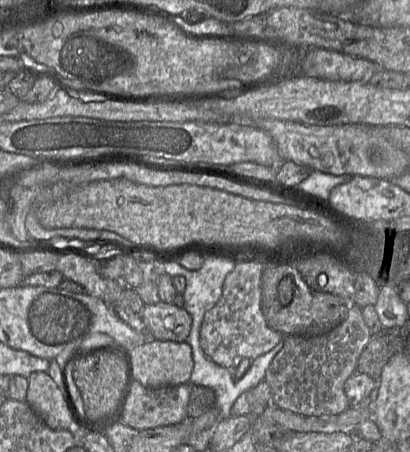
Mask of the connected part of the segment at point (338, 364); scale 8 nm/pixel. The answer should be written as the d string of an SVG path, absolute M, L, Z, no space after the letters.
M356 304L350 306L346 318L328 333L312 337L284 335L283 347L273 358L264 378L272 389L272 403L302 415L338 415L344 412L350 407L344 384L356 372L358 359L370 338L361 307Z

